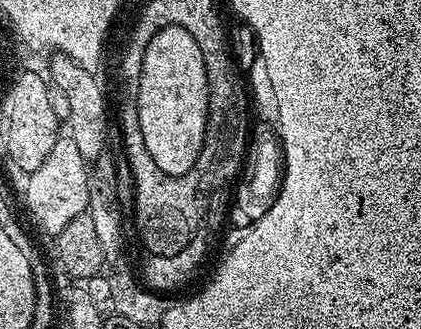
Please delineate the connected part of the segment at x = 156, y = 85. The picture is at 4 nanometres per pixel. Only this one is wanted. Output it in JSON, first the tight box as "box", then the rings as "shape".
{"box":[137,26,209,176],"shape":[[[167,26],[145,47],[145,59],[141,63],[139,90],[137,91],[137,119],[141,121],[139,136],[143,140],[143,151],[148,152],[152,162],[169,176],[183,176],[198,161],[203,140],[207,134],[207,112],[209,111],[209,83],[205,71],[205,59],[197,47],[196,39],[181,26]]]}

